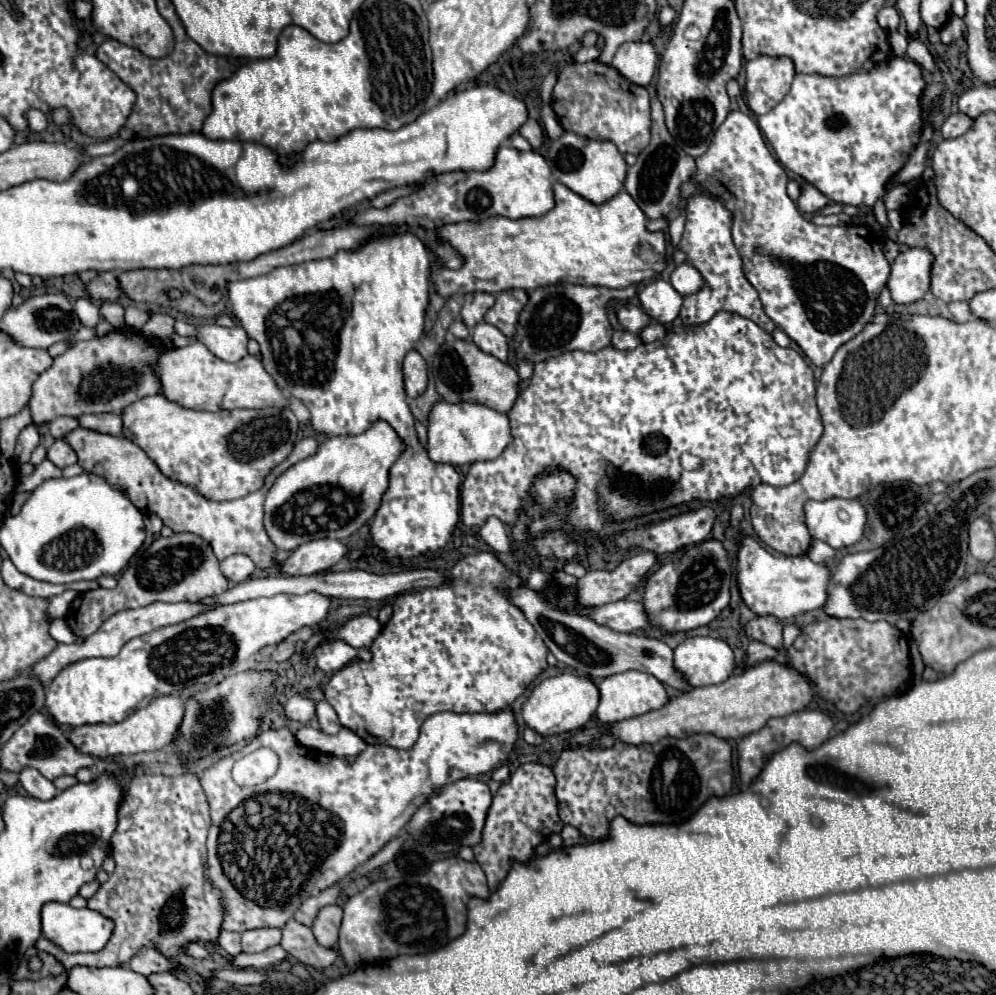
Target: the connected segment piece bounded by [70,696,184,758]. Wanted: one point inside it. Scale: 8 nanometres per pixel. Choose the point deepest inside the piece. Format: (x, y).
(153, 728)

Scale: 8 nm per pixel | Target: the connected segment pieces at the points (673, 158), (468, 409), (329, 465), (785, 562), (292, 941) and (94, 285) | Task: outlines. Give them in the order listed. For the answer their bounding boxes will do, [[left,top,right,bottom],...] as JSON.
[[624,96,696,218],[428,402,512,466],[264,420,406,550],[738,538,832,620],[280,920,336,968],[86,272,124,302]]

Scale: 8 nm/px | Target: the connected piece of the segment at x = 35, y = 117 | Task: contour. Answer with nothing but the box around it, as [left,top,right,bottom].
[24,108,48,132]

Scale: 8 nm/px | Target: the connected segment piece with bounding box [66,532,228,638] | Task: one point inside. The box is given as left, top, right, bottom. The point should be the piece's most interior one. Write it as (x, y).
(182, 568)

